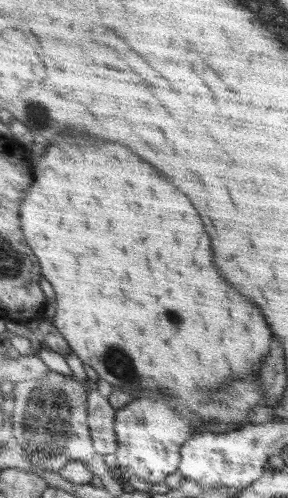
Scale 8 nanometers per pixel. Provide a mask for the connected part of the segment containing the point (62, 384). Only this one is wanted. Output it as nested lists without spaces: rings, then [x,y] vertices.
[[[48,371],[40,378],[15,383],[12,394],[16,394],[14,416],[9,418],[8,425],[14,428],[13,442],[25,449],[27,459],[34,467],[58,473],[71,460],[81,460],[89,465],[93,474],[104,476],[108,472],[104,456],[93,447],[87,419],[87,392],[83,384],[72,376]]]

